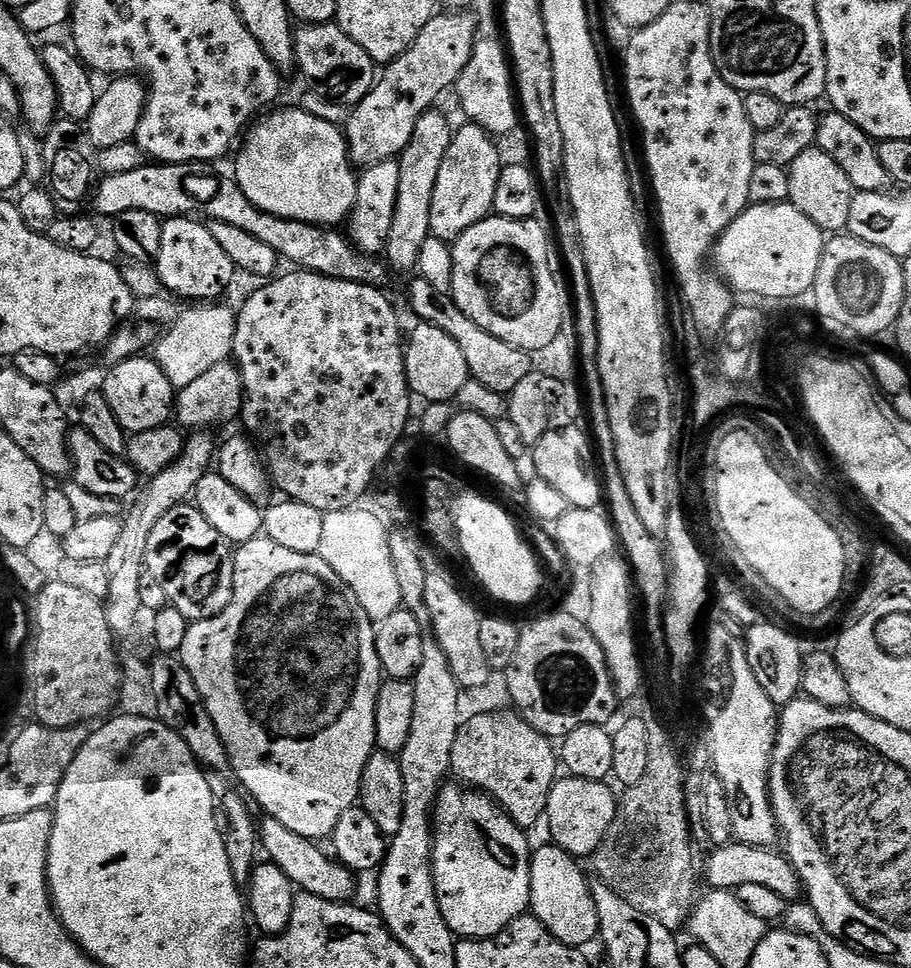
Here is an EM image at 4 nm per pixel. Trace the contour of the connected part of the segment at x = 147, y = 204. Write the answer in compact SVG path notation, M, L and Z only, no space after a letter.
M141 164L125 174L105 175L95 187L92 203L98 213L115 218L130 210L144 210L162 220L195 213L196 200L190 192L197 169L192 164Z

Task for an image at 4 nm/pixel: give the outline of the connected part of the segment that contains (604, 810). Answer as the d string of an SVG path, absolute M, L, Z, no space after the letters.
M577 776L557 779L548 795L546 825L551 843L557 844L572 856L583 857L583 852L595 854L598 846L606 838L606 830L616 817L618 796L608 789L607 783L598 780L583 780Z

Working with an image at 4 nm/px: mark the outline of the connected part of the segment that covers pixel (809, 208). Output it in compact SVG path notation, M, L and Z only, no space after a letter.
M813 146L810 150L802 150L802 154L798 154L798 158L794 158L787 169L790 178L788 200L792 205L802 210L802 214L806 214L806 218L810 218L810 222L814 222L814 226L818 226L824 233L843 233L850 222L854 189L850 178L846 178L846 173L842 171L842 166L838 166L830 154Z

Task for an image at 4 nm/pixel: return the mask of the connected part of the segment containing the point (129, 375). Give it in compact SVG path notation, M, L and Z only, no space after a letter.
M143 355L111 365L107 378L102 382L102 395L106 398L110 410L114 410L114 418L118 418L118 422L128 434L163 428L169 423L174 412L174 389L170 378L166 378L155 359L145 358Z

